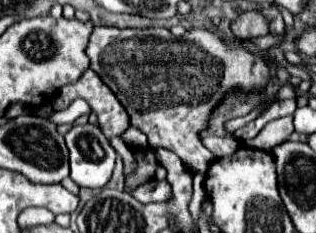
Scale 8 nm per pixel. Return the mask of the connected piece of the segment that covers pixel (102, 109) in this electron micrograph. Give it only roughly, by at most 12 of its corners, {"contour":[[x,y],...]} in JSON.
{"contour":[[95,71],[59,89],[53,109],[77,97],[91,105],[107,139],[129,127],[127,111]]}

